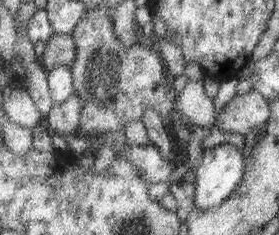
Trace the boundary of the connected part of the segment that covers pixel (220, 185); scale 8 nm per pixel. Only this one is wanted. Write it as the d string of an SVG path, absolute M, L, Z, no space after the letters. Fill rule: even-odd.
M227 143L203 150L202 158L194 184L193 209L211 210L221 206L239 188L247 158L243 160L242 150Z

